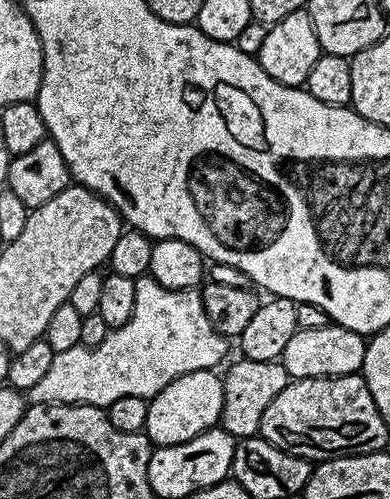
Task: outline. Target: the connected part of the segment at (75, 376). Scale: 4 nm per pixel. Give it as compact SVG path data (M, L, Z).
M146 276L135 281L135 308L131 312L131 320L127 320L127 324L110 329L109 335L92 349L80 345L67 348L67 352L54 354L51 369L39 379L39 384L35 384L35 388L27 391L27 398L30 403L42 402L48 406L76 404L102 408L108 408L111 403L123 396L150 399L167 384L171 384L171 380L187 372L217 368L229 350L228 345L230 346L230 343L225 335L220 334L207 320L203 300L196 289L163 288L154 278Z

